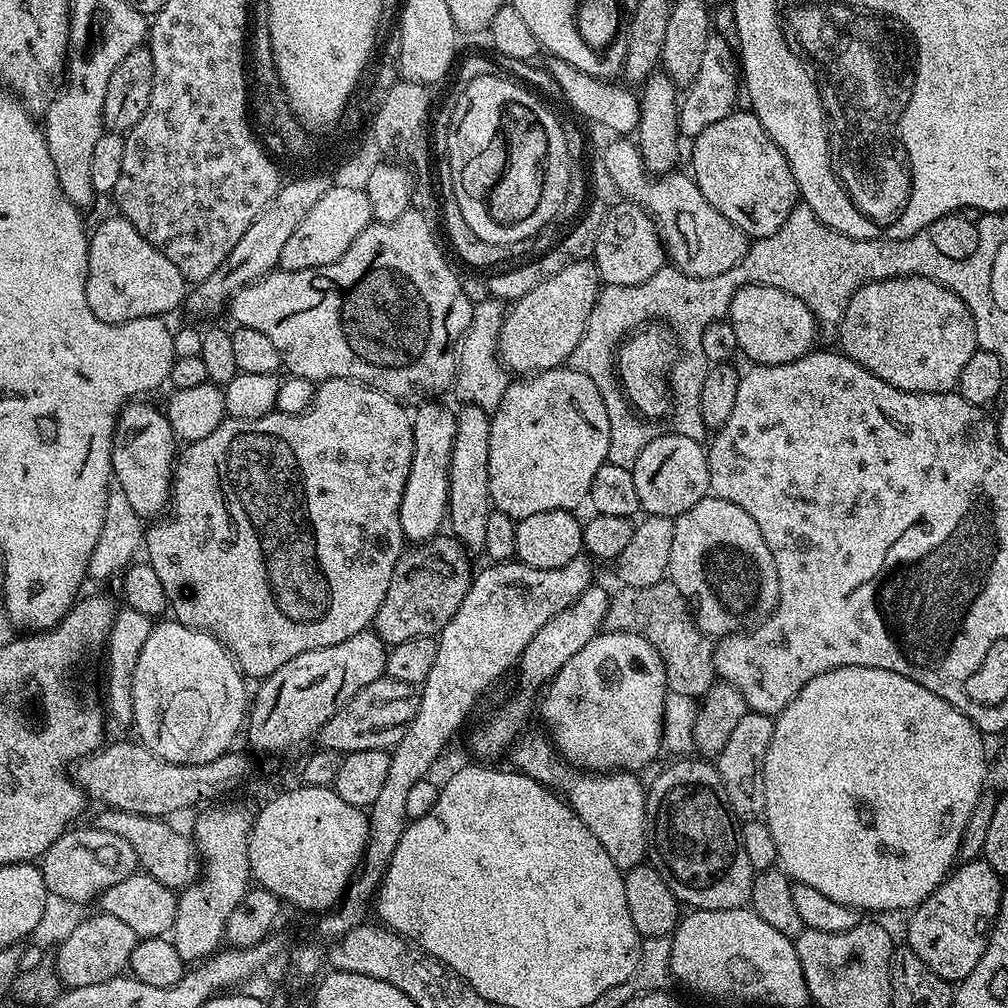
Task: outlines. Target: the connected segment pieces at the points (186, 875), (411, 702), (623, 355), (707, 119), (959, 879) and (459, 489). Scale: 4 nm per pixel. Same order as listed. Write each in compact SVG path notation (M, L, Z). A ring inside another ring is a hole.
M102 808L98 811L100 812L92 820L93 827L126 838L130 846L134 847L137 863L147 875L173 890L183 890L196 882L200 874L200 859L189 835L184 836L168 825L171 823L159 817L118 811L117 808Z
M385 674L379 680L362 686L362 690L358 690L358 694L351 696L334 714L334 718L330 718L330 722L322 725L318 733L319 747L329 748L341 754L358 750L391 750L396 747L398 742L402 742L402 734L406 730L406 726L410 726L410 722L418 710L419 701L417 689L413 685L398 682Z
M647 323L633 332L616 351L615 373L629 404L640 416L667 417L670 412L669 372L678 355L678 340L671 327Z
M713 35L706 42L706 50L702 53L702 63L698 65L698 78L687 85L685 94L679 101L680 131L685 137L694 138L706 130L706 126L714 126L714 122L722 122L737 107L736 95L742 92L742 69L738 63L738 52L731 43L727 44L722 37Z
M983 858L953 867L948 877L917 908L911 909L907 947L912 948L914 954L918 954L918 958L922 958L922 962L926 962L926 966L930 966L930 970L934 970L934 974L938 974L943 980L949 982L964 980L970 974L970 970L978 966L978 958L982 958L984 948L988 945L988 933L996 923L1000 899L1005 891L1005 881Z
M468 402L464 409L456 412L456 437L452 447L452 457L448 467L448 514L447 527L465 548L469 550L483 549L486 542L486 518L493 511L490 498L490 426L489 413L479 408L479 403Z

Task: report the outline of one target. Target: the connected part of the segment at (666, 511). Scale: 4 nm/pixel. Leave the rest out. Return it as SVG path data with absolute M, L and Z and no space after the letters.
M668 430L665 436L653 435L631 468L638 502L649 516L677 517L710 492L710 470L705 445L694 438Z

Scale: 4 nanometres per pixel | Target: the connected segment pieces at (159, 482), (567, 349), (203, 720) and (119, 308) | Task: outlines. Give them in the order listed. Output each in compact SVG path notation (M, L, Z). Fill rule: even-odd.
M140 402L125 404L116 417L112 474L115 484L122 486L122 491L126 493L130 506L134 506L134 514L152 522L163 517L172 503L172 478L174 461L178 456L178 441L172 433L167 415L161 409L159 412L152 404L136 403Z
M583 260L566 266L566 270L558 270L554 278L546 278L546 282L515 301L500 325L498 355L503 367L509 373L516 372L512 374L535 374L567 365L586 330L601 289L595 263Z
M164 618L153 623L150 630L150 638L146 638L146 646L142 649L142 654L138 654L138 666L134 670L134 729L138 735L139 743L146 745L158 758L166 758L166 762L178 762L179 764L201 764L202 762L214 762L226 751L233 747L236 735L241 735L246 724L246 696L244 700L245 677L242 675L240 667L228 653L224 643L216 639L208 632L200 628L188 628L175 618Z
M113 214L96 229L91 229L84 289L90 310L107 324L125 324L151 316L164 318L186 300L186 281L178 266L174 266L164 252L146 242L130 221L119 214Z

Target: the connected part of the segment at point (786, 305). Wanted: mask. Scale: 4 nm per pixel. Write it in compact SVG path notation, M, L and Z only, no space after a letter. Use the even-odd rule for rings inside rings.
M765 284L742 286L730 302L726 319L733 326L739 351L745 352L752 364L794 362L817 347L818 325L810 306L806 306L806 302L802 302L802 298L794 298L794 294L790 294L786 290L778 290L774 286L766 286Z

